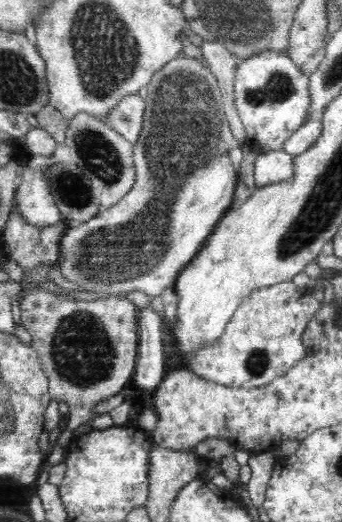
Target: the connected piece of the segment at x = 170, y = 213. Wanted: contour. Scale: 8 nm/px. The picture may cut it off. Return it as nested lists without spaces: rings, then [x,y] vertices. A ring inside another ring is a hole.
[[[173,57],[153,74],[145,89],[148,94],[144,123],[133,147],[134,187],[115,205],[101,208],[89,221],[67,228],[60,241],[59,273],[87,293],[101,293],[101,299],[125,299],[131,291],[157,297],[165,287],[174,287],[181,269],[191,264],[204,249],[205,241],[215,231],[221,217],[232,208],[239,181],[229,159],[229,151],[236,146],[236,141],[231,134],[219,83],[205,57]]]

